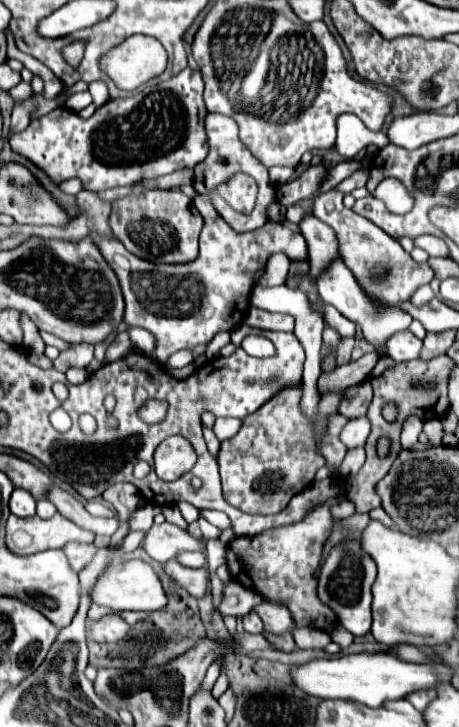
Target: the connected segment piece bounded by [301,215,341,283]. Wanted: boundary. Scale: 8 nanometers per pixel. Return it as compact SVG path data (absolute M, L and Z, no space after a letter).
M311 215L301 221L301 233L309 247L309 279L317 283L317 279L327 271L327 267L333 261L341 259L337 251L337 237L327 223Z

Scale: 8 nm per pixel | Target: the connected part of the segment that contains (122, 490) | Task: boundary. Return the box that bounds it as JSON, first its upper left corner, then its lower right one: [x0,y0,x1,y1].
[103,483,143,547]

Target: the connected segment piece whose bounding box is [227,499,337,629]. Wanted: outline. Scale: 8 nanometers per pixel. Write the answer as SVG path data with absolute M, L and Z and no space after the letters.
M333 499L327 503L315 507L301 523L285 525L273 531L263 531L259 537L237 537L233 541L231 551L227 549L227 567L231 571L231 577L239 581L241 585L261 593L263 597L285 601L297 627L315 627L315 629L333 629L337 625L337 619L333 611L323 607L323 603L317 599L317 579L315 569L321 561L321 549L325 539L331 533L331 507Z

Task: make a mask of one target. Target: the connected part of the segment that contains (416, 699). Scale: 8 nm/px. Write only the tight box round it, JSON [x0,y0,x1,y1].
[407,691,437,711]

